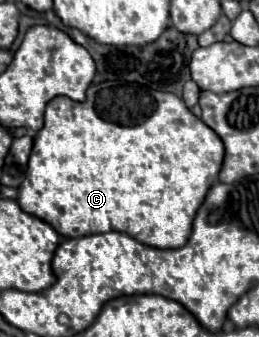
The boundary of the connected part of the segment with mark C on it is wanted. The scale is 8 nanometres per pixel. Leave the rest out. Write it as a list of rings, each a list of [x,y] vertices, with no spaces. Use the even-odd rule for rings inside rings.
[[[101,82],[101,84],[93,84],[87,90],[87,100],[85,102],[73,102],[71,98],[57,96],[47,104],[45,124],[35,134],[33,150],[31,150],[31,156],[29,156],[29,170],[27,170],[27,176],[25,176],[23,184],[19,186],[17,202],[27,214],[33,214],[33,216],[45,220],[47,224],[51,224],[65,238],[81,238],[81,236],[87,236],[87,234],[117,230],[117,232],[125,232],[125,234],[133,236],[137,242],[145,244],[145,246],[181,248],[187,242],[189,234],[191,234],[191,224],[193,224],[197,208],[201,206],[207,190],[217,182],[221,162],[223,162],[223,142],[221,142],[221,138],[209,126],[205,126],[197,116],[193,116],[189,112],[189,108],[183,104],[181,98],[177,98],[171,92],[149,90],[149,88],[139,86],[139,84]]]

